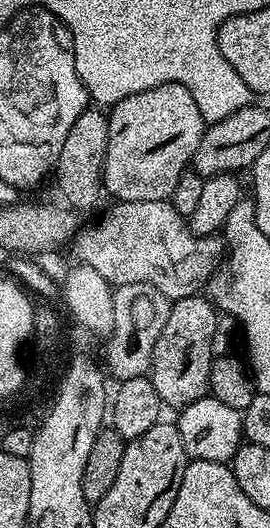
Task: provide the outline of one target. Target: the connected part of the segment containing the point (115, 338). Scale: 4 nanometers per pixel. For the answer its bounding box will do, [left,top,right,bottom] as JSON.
[107,282,171,381]

